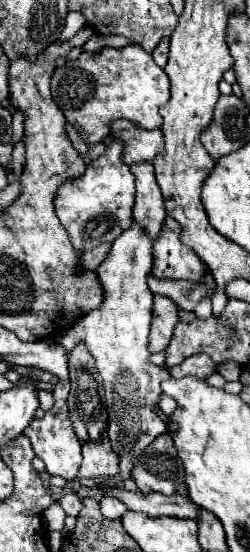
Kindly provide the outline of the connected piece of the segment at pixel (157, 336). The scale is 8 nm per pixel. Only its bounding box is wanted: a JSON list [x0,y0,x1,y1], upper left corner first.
[150,295,178,353]

